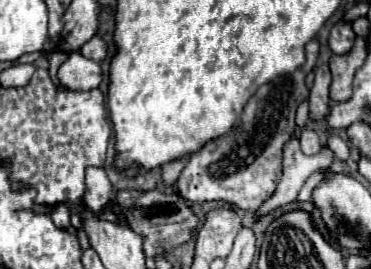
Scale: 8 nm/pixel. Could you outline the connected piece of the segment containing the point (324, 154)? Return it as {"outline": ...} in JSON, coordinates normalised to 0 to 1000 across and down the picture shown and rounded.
{"outline":[[[784,502],[784,517],[763,546],[763,658],[757,658],[741,717],[730,725],[730,740],[720,740],[698,770],[693,792],[709,799],[768,755],[795,747],[817,680],[827,673],[827,658],[860,621],[887,621],[898,591],[903,591],[903,576],[887,546],[865,554],[854,576],[838,576],[838,584],[817,576],[817,561],[806,546],[806,517],[795,502]]]}

